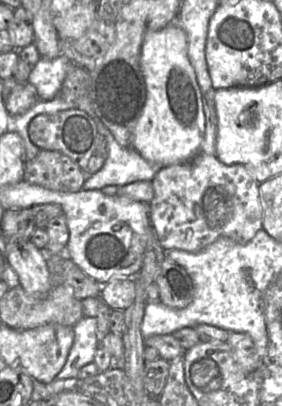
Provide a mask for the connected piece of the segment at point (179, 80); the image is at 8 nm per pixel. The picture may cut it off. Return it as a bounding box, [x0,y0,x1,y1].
[131,22,205,167]

